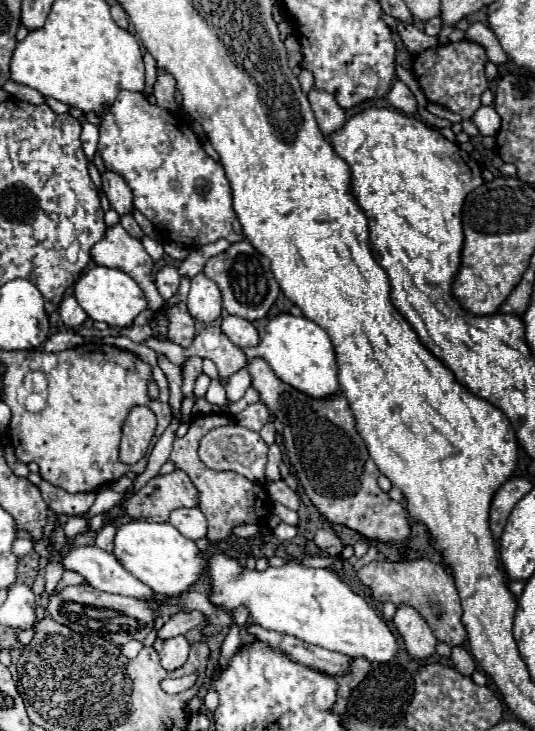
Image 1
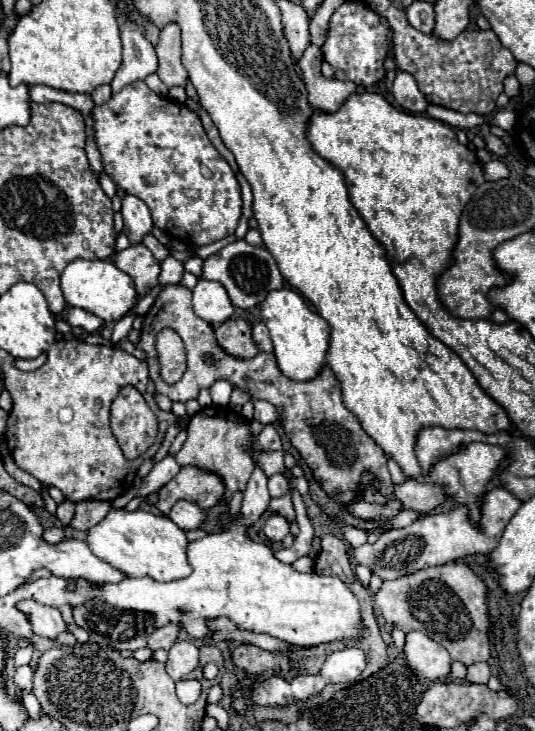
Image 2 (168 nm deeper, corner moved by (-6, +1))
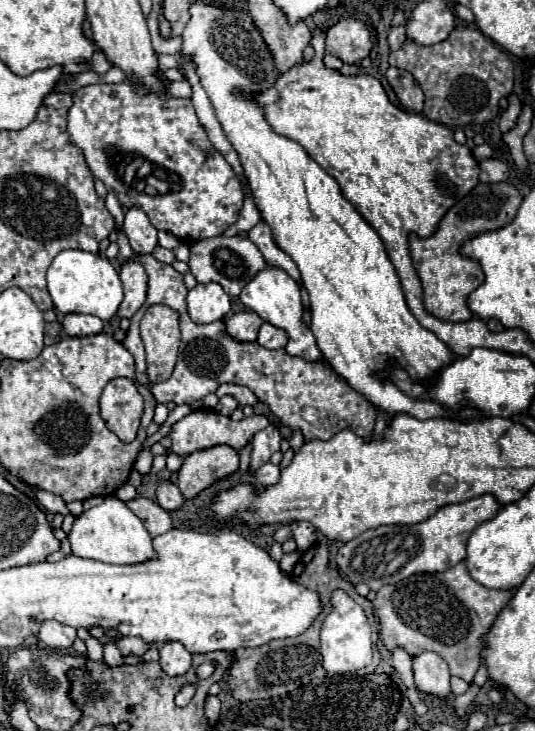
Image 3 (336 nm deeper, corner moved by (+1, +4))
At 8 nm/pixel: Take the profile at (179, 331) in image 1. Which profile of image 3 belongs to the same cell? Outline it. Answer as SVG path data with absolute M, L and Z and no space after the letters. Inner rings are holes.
M137 255L137 261L145 267L149 275L149 289L147 289L147 301L145 305L135 313L131 319L131 327L123 339L123 345L129 349L129 353L135 357L135 373L137 381L147 385L145 375L145 351L143 341L139 337L139 321L147 307L161 303L169 305L179 313L181 319L181 349L177 357L177 365L173 369L173 375L167 381L149 385L151 393L159 403L177 403L177 405L191 405L193 401L199 401L213 393L213 387L223 383L237 383L249 387L259 401L267 403L269 409L281 419L281 423L289 425L291 429L301 429L303 437L309 439L327 439L337 429L355 429L363 437L371 437L375 429L375 407L357 391L353 391L345 381L341 381L333 369L323 363L307 363L301 357L287 355L285 349L265 349L259 343L245 343L229 337L225 329L225 321L215 321L209 325L197 325L187 315L187 287L183 283L183 275L177 273L171 265L165 265L157 261L153 255ZM343 415L357 415L357 417L343 417ZM339 419L339 421L337 421ZM335 425L335 427L333 427Z

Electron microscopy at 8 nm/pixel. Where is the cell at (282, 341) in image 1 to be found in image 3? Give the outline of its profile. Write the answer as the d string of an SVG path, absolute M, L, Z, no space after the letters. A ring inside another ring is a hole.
M265 265L265 269L261 269L239 293L239 299L245 307L249 307L251 311L259 313L267 323L281 327L287 331L289 335L289 343L287 343L287 353L297 355L305 361L319 361L321 359L321 351L315 343L315 337L311 333L309 327L303 325L301 315L303 315L303 305L301 305L301 295L299 295L299 285L295 283L295 279L281 267L273 267L273 265Z

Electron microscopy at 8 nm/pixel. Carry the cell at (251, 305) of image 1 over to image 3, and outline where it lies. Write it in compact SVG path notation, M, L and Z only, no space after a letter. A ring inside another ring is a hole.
M217 235L217 237L201 239L201 241L191 245L189 269L195 275L197 283L211 283L211 281L215 281L231 297L237 297L241 293L243 285L247 285L247 281L251 281L251 277L255 277L255 273L259 269L263 269L263 265L265 265L265 259L263 259L261 251L255 247L255 243L249 237Z

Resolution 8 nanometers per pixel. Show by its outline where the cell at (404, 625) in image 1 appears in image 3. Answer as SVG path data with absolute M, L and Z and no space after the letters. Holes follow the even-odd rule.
M421 653L419 657L413 657L413 671L415 671L415 683L421 693L435 695L439 699L447 699L451 695L449 687L449 669L443 657L437 653Z

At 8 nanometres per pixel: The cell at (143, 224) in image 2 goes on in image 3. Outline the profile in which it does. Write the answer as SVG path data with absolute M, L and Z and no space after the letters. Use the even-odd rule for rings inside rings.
M129 209L125 215L125 233L135 253L153 253L157 243L157 229L141 209Z

